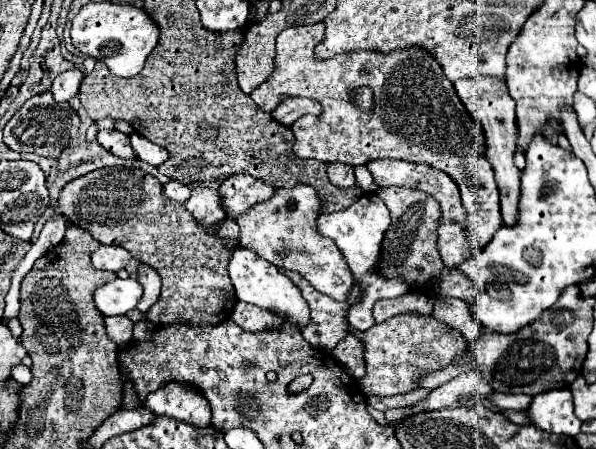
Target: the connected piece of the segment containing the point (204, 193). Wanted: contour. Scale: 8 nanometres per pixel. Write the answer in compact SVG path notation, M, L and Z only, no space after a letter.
M197 187L191 191L191 197L185 203L187 211L205 227L205 229L215 229L215 225L225 219L225 211L221 209L221 197L217 189L209 187Z

